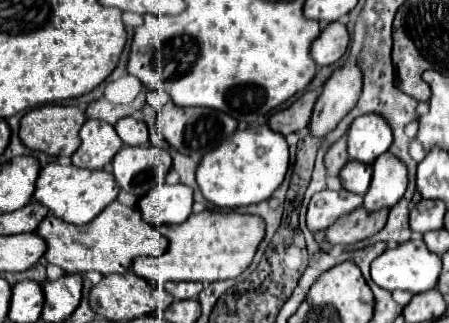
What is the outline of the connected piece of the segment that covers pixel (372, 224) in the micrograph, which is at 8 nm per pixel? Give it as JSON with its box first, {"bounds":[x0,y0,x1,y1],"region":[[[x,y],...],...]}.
{"bounds":[326,208,388,244],"region":[[[358,208],[350,212],[346,218],[340,218],[334,226],[326,230],[326,240],[330,244],[356,244],[374,236],[386,224],[388,210],[378,210],[374,214],[366,214],[366,210]]]}

